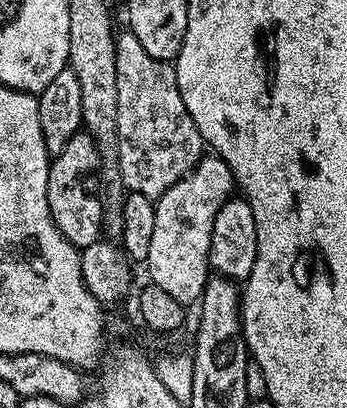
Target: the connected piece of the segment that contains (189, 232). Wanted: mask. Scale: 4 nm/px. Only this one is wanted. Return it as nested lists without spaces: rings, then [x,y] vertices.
[[[204,155],[184,177],[155,200],[154,236],[146,268],[151,284],[162,287],[186,307],[199,302],[210,276],[208,252],[214,231],[214,215],[233,196],[234,182],[230,167],[220,157]]]

